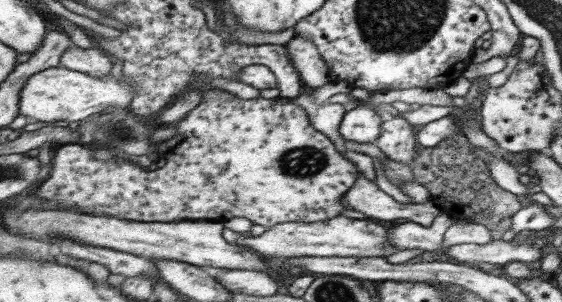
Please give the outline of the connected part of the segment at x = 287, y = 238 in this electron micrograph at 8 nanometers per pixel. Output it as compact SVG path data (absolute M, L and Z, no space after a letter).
M333 217L324 221L302 223L301 221L290 221L272 225L265 229L258 237L244 237L240 233L234 233L230 229L224 229L224 239L230 245L244 247L248 251L254 251L262 257L290 259L298 258L326 258L326 257L380 257L390 256L398 249L392 248L387 241L384 223L373 222L370 219L348 219L348 217Z

